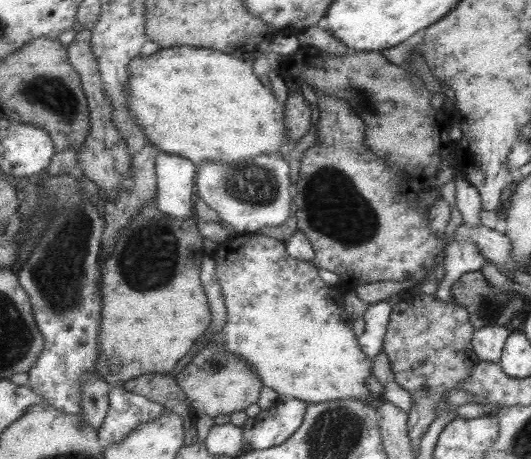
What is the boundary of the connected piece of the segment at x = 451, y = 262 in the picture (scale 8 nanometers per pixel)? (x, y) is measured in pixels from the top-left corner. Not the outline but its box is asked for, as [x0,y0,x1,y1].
[433,240,486,303]

